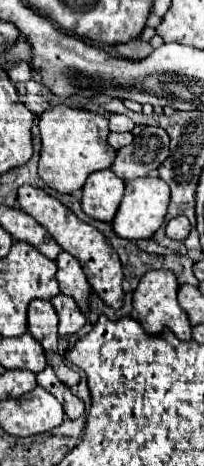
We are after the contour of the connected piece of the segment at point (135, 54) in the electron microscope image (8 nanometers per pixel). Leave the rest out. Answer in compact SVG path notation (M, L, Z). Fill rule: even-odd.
M135 38L135 40L129 40L127 44L115 44L117 52L123 56L123 58L129 58L129 60L141 60L145 56L149 56L153 52L151 44L149 42L143 42L141 38Z

